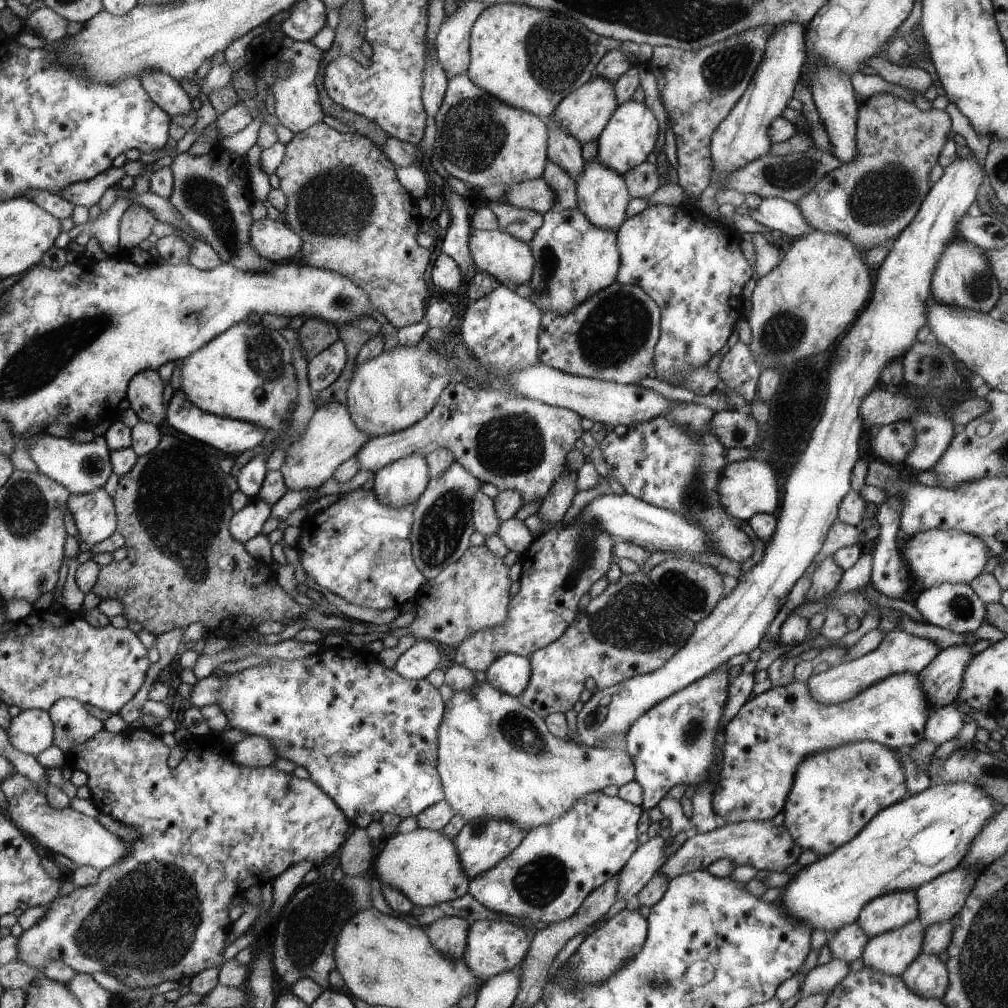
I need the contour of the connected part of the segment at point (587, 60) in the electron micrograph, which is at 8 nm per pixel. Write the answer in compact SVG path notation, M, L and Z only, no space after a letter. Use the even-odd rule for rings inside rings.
M495 3L476 19L472 27L471 64L466 74L471 77L474 84L502 102L528 111L546 121L568 95L578 91L596 74L595 68L604 54L612 48L620 47L622 41L598 36L579 20L567 14L516 3Z

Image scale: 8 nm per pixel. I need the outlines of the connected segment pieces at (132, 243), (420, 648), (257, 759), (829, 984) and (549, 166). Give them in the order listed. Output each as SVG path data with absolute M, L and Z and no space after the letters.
M132 205L124 211L121 226L122 248L137 247L140 242L152 234L152 226L156 224L157 218L154 213L147 211L140 205Z
M417 639L398 659L395 671L408 679L424 679L440 664L440 652L434 642Z
M249 735L232 747L233 760L240 765L252 767L267 767L278 758L271 742L258 735Z
M831 959L827 964L810 969L799 986L801 998L829 993L849 972L849 964L840 959Z
M548 160L542 178L554 191L556 208L575 209L578 206L575 180L560 165Z

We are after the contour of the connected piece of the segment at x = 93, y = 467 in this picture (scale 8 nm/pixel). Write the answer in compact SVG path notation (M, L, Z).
M44 430L43 437L30 448L33 459L45 475L66 485L73 493L86 494L104 488L115 472L112 460L113 450L106 435L97 436L93 441L72 442L66 437L57 437Z

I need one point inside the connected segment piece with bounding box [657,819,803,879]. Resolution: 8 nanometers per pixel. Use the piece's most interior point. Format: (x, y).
(764, 845)

